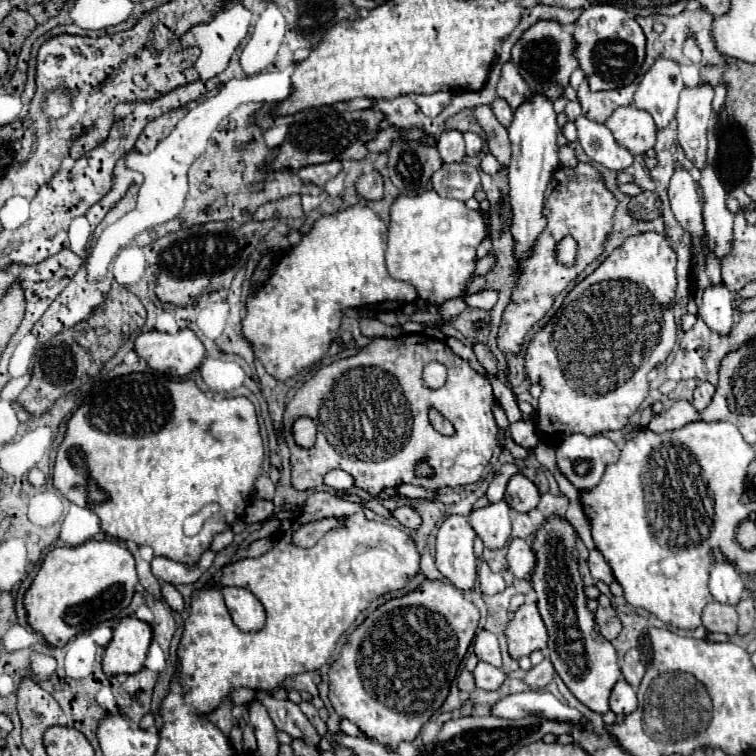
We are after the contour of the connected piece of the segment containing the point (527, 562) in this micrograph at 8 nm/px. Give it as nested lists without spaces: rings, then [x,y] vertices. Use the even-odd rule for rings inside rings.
[[[513,538],[507,546],[507,564],[509,570],[513,572],[515,578],[519,580],[531,580],[531,572],[533,572],[533,564],[537,562],[537,558],[533,556],[533,548],[527,540],[521,538]]]

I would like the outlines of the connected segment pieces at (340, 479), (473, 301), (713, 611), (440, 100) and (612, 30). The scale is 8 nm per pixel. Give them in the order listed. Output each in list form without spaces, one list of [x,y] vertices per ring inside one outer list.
[[[339,470],[339,476],[329,476],[329,478],[325,478],[325,484],[327,484],[329,488],[333,488],[333,490],[349,490],[349,488],[353,486],[353,478],[351,478],[351,474]]]
[[[483,290],[479,294],[467,296],[467,304],[471,308],[481,308],[481,310],[491,310],[497,302],[497,292],[495,290]]]
[[[711,602],[703,608],[701,620],[707,632],[725,632],[735,634],[737,632],[737,610],[733,606],[725,606],[719,602]]]
[[[435,92],[435,94],[419,94],[415,96],[417,106],[421,112],[429,118],[435,118],[445,106],[451,104],[451,94],[449,92]]]
[[[611,4],[589,6],[577,18],[573,38],[577,44],[577,52],[573,54],[577,56],[579,68],[585,72],[591,92],[623,88],[637,78],[645,60],[645,34],[637,20],[625,10]]]

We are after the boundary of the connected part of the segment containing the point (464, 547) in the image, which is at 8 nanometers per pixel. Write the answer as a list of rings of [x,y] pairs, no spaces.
[[[447,516],[437,532],[435,564],[445,578],[465,592],[469,592],[477,580],[477,564],[473,554],[475,538],[477,532],[465,516]]]

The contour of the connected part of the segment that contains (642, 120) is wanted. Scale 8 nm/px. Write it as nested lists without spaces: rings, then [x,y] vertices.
[[[635,106],[617,108],[605,120],[605,126],[611,130],[617,144],[621,144],[631,154],[645,154],[655,146],[657,130],[653,118]]]

